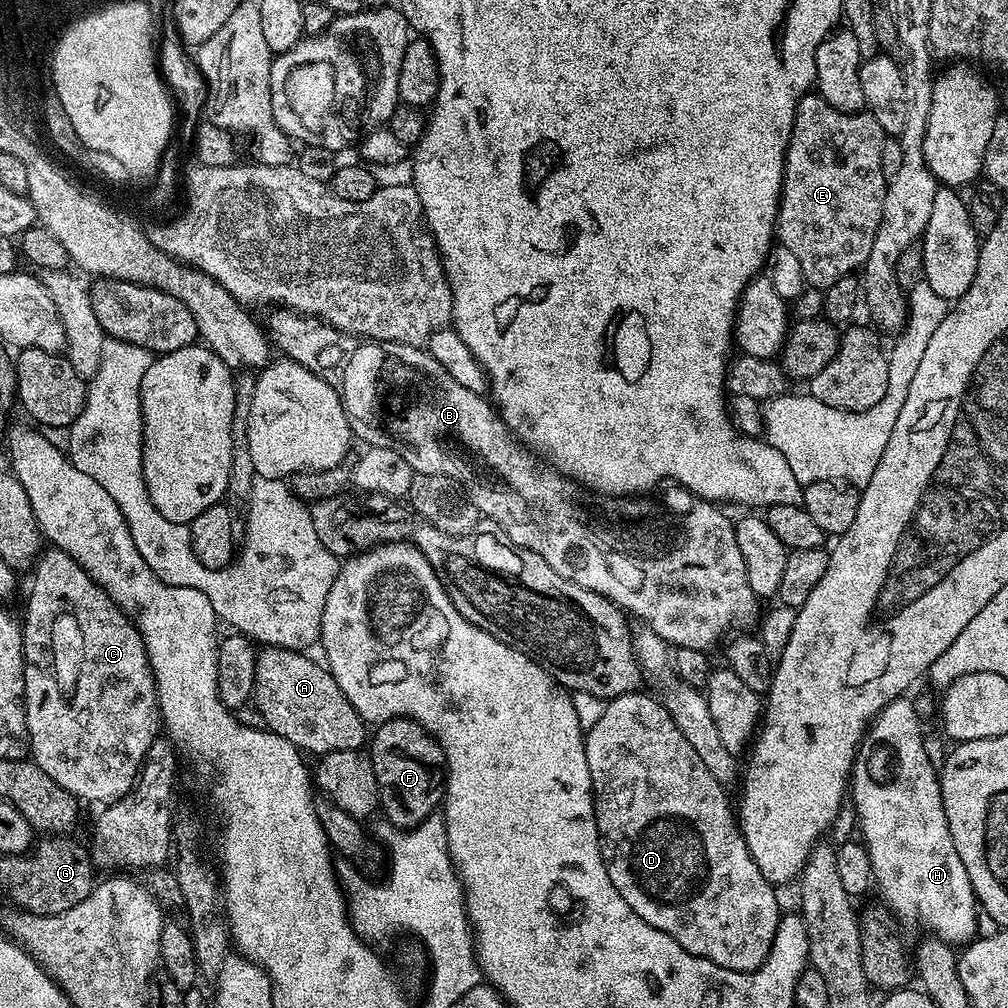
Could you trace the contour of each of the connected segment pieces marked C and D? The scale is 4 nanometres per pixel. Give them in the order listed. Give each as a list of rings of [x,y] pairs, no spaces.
[[[49,547],[41,551],[35,565],[32,576],[32,589],[28,592],[28,609],[22,612],[22,627],[24,629],[24,709],[26,710],[26,722],[28,723],[28,747],[31,759],[35,760],[62,790],[74,794],[81,801],[93,800],[99,806],[113,804],[130,791],[140,775],[140,768],[144,765],[146,750],[158,739],[158,729],[161,727],[160,705],[156,703],[156,679],[152,676],[152,667],[148,664],[146,646],[140,637],[140,631],[129,620],[128,615],[107,596],[97,584],[92,581],[70,558],[59,548]]]
[[[643,691],[627,692],[607,701],[602,710],[602,718],[594,722],[594,726],[587,729],[584,738],[586,750],[586,766],[590,766],[590,778],[592,779],[592,805],[596,811],[596,825],[600,831],[600,849],[604,855],[604,865],[610,874],[610,882],[614,882],[614,890],[626,898],[626,906],[638,914],[650,926],[670,934],[678,946],[682,946],[690,954],[706,958],[723,968],[738,970],[739,972],[752,972],[768,958],[768,951],[772,949],[772,943],[776,937],[776,931],[780,925],[782,909],[780,900],[776,897],[777,889],[765,878],[762,870],[758,870],[758,862],[750,854],[746,846],[743,834],[740,833],[737,813],[734,804],[728,801],[725,789],[706,770],[702,758],[694,754],[694,749],[686,738],[682,738],[682,730],[674,726],[674,718],[655,695],[643,696]]]

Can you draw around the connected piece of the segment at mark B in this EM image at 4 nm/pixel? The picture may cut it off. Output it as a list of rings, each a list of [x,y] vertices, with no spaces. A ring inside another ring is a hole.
[[[272,310],[269,312],[272,313],[268,316],[266,328],[270,333],[271,343],[275,347],[277,344],[284,351],[281,353],[287,359],[298,362],[302,366],[306,366],[314,374],[318,374],[340,395],[348,424],[352,427],[353,437],[357,441],[365,440],[363,443],[368,446],[394,449],[410,465],[413,473],[434,474],[460,485],[464,495],[468,497],[469,502],[475,506],[485,521],[497,524],[504,531],[508,541],[516,545],[517,548],[525,548],[534,554],[538,554],[538,558],[542,558],[542,562],[546,562],[546,566],[550,566],[550,570],[562,574],[562,578],[566,578],[586,590],[595,592],[597,596],[603,596],[605,599],[611,600],[631,617],[635,618],[637,616],[643,627],[654,630],[654,634],[658,634],[669,646],[675,646],[676,648],[689,648],[690,650],[707,653],[708,648],[715,646],[716,639],[723,632],[732,634],[737,630],[752,630],[757,627],[762,616],[761,601],[754,594],[754,590],[748,581],[748,571],[744,569],[742,550],[738,550],[738,538],[736,537],[736,525],[733,517],[724,516],[723,510],[720,509],[723,507],[717,506],[711,500],[701,500],[699,496],[693,496],[687,488],[679,486],[673,487],[673,492],[665,494],[664,504],[655,504],[654,501],[648,500],[652,498],[644,494],[605,496],[602,492],[593,492],[591,488],[585,488],[583,484],[576,483],[572,477],[556,471],[555,468],[550,466],[547,459],[541,458],[531,447],[521,444],[508,431],[508,427],[504,425],[503,420],[500,418],[499,411],[481,393],[466,390],[466,386],[454,382],[454,378],[450,378],[450,374],[446,374],[446,370],[442,370],[442,366],[438,366],[438,362],[434,362],[432,355],[423,347],[414,344],[385,344],[379,340],[365,340],[362,336],[352,336],[348,332],[338,330],[334,326],[330,326],[325,320],[315,316],[303,316],[301,312],[287,310]]]

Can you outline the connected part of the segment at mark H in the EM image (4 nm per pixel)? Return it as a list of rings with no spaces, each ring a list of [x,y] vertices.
[[[901,698],[892,700],[883,708],[882,711],[876,715],[876,719],[872,721],[867,733],[867,743],[872,743],[876,748],[889,748],[892,751],[892,777],[889,780],[880,781],[878,777],[872,773],[872,752],[867,746],[861,747],[856,754],[856,760],[852,763],[852,775],[850,777],[850,804],[856,807],[856,820],[860,823],[860,832],[862,843],[868,849],[868,857],[872,863],[872,878],[879,886],[879,899],[883,901],[889,912],[893,913],[897,921],[904,922],[904,920],[917,920],[922,927],[928,928],[929,933],[935,934],[940,940],[951,946],[964,946],[969,943],[977,935],[976,932],[976,912],[978,916],[978,905],[976,902],[976,895],[972,889],[970,882],[970,874],[966,874],[966,866],[962,866],[962,858],[958,858],[958,850],[954,850],[954,838],[950,838],[950,826],[946,822],[946,810],[942,802],[942,790],[940,789],[940,778],[938,775],[938,768],[932,765],[932,760],[928,757],[928,748],[924,745],[924,732],[920,729],[920,716],[916,713],[914,705],[908,701],[908,698]]]

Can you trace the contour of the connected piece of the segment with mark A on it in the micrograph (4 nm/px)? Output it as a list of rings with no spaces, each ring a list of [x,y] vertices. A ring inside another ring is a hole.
[[[264,646],[256,653],[256,677],[254,678],[254,705],[264,715],[267,731],[286,738],[290,743],[300,749],[301,753],[337,752],[338,750],[350,750],[355,752],[363,749],[366,744],[366,721],[350,706],[346,694],[334,682],[331,672],[319,659],[311,660],[308,654],[295,648],[273,648]]]

